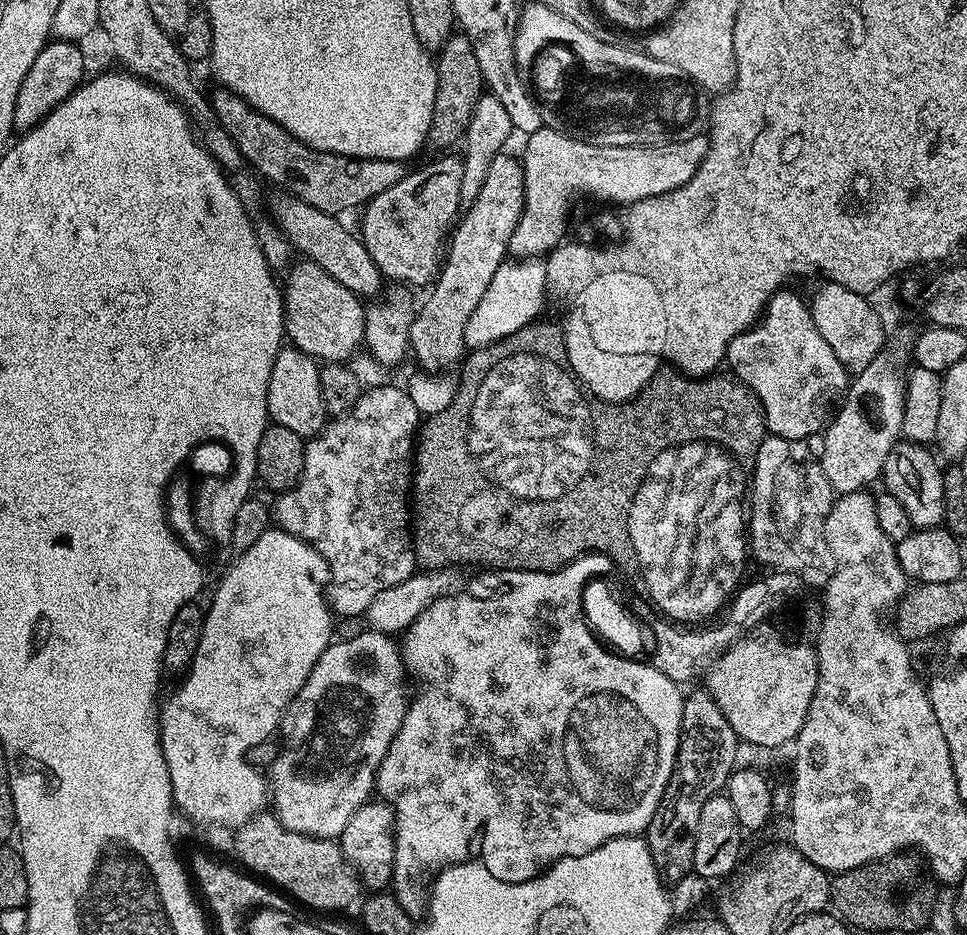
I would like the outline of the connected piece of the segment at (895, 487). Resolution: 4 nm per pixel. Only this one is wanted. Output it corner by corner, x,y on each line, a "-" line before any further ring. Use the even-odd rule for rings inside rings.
901,439
886,457
882,484
887,492
894,494
894,498
898,498
898,502
902,502
913,529
938,528
944,522
943,477
941,461
934,455
931,447

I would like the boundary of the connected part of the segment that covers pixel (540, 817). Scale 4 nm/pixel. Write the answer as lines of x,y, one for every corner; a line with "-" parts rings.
590,552
571,560
570,563
557,567
554,572
529,572
529,571
505,571
503,573
504,580
508,583
508,589
500,592
497,596
471,596
468,592
453,591
447,596
439,596
434,602
430,602
430,606
426,606
426,610
422,610
422,614
418,614
418,618
414,618
414,622
402,634
399,641
400,655
404,658
404,667
410,673
411,679
420,683
420,693
411,697
406,712
406,718
402,722
402,726
398,730
398,734
394,738
394,742
390,742
390,750
386,754
386,758
382,758
382,766
378,766
378,774
376,775
375,791
380,792
379,799
383,803
392,807
394,817
394,835
396,837
396,864
392,867
393,877
400,880
400,892
398,891
398,899
400,905
405,908
409,916
420,918
425,915
428,897
430,895
430,881
441,870
448,867
449,864
463,864
467,861
467,847
469,845
470,834
474,834
474,830
484,828
486,836
480,838
480,851
483,859
486,861
492,873
502,882
507,884
521,884
523,880
534,880
541,875
542,870
556,863
556,861
566,858
567,856
577,856
578,854
590,854
590,850
598,850
598,846
602,846
606,842
610,842
619,836
635,836
643,833
647,829
648,823
654,818
654,814
658,810
660,800
664,797
666,786
672,777
672,771
676,765
676,751
680,745
680,723
682,722
682,710
685,697
682,695
681,685
673,682
670,678
666,678
666,674
662,674
662,670
658,670
656,665
651,662
645,662
640,658
629,658
617,654
615,651
609,650
598,639
596,632
588,625
588,620
583,612
583,592
592,580
597,579
602,572
613,571
614,565
611,558
604,555
603,552

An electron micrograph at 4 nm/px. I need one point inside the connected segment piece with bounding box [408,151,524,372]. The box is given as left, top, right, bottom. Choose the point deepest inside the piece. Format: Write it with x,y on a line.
478,244

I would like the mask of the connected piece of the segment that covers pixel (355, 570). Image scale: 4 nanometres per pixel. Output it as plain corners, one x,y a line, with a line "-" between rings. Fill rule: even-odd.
384,384
381,388
361,391
358,402
344,416
329,419
324,429
307,441
304,450
304,465
299,480
291,488
281,491
274,504
274,520
283,532
294,534
299,540
305,540
327,562
330,569
330,607
337,617
362,615
367,613
370,602
374,602
382,590
390,590
390,586
398,586
406,578
417,571
415,550
413,548
413,529
410,527
410,489
413,487
414,445
417,441
418,425
422,414
416,408
416,400
408,397
400,388
392,384

